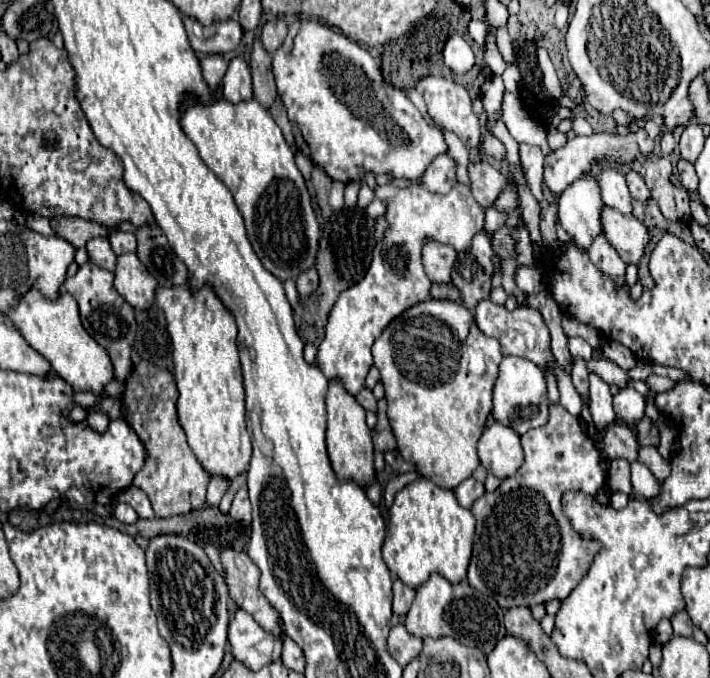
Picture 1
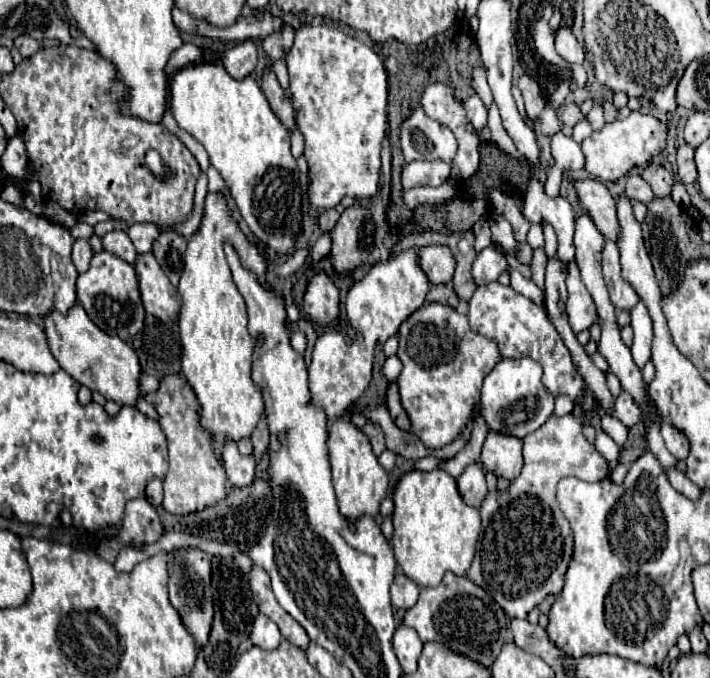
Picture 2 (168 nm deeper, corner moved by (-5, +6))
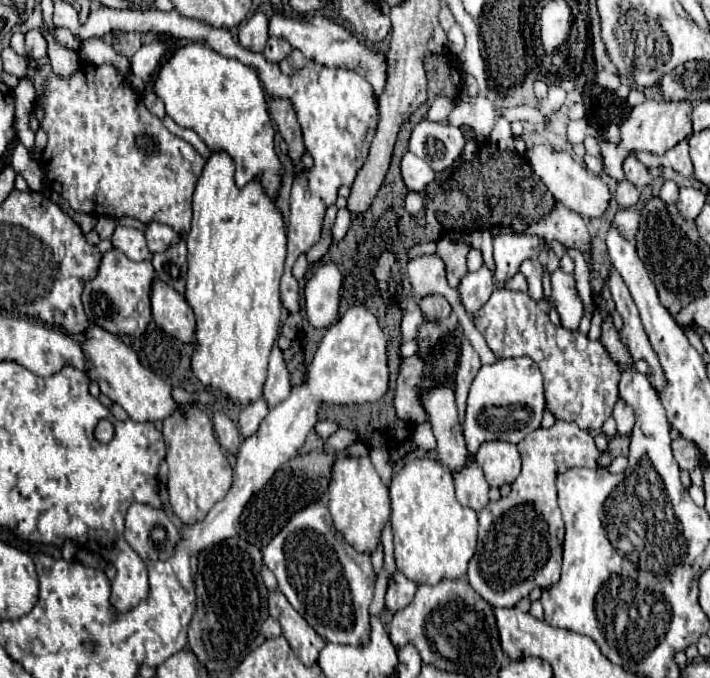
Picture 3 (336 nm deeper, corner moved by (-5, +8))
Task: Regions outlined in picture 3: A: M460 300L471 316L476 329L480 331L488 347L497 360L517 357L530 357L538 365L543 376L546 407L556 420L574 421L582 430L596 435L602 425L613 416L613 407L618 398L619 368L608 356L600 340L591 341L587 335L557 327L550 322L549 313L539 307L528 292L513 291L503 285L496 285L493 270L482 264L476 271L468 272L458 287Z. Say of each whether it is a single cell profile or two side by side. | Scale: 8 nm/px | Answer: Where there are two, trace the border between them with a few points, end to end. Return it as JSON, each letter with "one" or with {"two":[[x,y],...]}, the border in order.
{"A":{"two":[[496,285],[487,299],[470,315]]}}

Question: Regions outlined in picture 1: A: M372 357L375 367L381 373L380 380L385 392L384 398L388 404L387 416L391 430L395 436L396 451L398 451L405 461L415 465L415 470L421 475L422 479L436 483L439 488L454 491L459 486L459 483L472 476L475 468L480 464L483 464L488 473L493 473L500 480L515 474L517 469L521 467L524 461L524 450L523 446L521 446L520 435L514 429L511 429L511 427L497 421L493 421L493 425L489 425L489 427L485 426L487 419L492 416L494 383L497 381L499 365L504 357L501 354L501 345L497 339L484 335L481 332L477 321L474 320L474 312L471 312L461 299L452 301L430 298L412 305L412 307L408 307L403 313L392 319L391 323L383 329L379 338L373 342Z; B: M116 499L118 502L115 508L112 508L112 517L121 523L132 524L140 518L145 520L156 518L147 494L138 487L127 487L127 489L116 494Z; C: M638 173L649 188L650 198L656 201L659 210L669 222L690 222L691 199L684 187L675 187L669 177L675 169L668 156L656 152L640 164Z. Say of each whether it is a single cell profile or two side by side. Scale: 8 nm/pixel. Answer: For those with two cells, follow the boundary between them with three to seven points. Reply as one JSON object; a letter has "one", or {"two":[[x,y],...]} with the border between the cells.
{"A":{"two":[[486,427],[477,439],[477,455],[480,463]]},"B":{"two":[[118,502],[126,502],[140,517]]},"C":"one"}

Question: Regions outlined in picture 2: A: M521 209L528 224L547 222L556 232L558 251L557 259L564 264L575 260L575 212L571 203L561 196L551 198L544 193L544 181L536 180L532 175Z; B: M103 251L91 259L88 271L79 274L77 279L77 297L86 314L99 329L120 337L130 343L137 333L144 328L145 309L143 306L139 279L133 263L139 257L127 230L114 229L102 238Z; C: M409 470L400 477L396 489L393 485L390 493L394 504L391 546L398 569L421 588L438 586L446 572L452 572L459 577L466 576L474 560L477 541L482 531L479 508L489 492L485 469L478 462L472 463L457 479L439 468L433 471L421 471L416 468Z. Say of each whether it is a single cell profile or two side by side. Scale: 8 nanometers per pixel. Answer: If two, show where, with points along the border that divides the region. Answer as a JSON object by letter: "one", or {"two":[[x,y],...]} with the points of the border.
{"A":"one","B":{"two":[[103,250],[107,250],[132,264]]},"C":{"two":[[456,479],[455,482],[459,496],[467,504],[478,508]]}}

